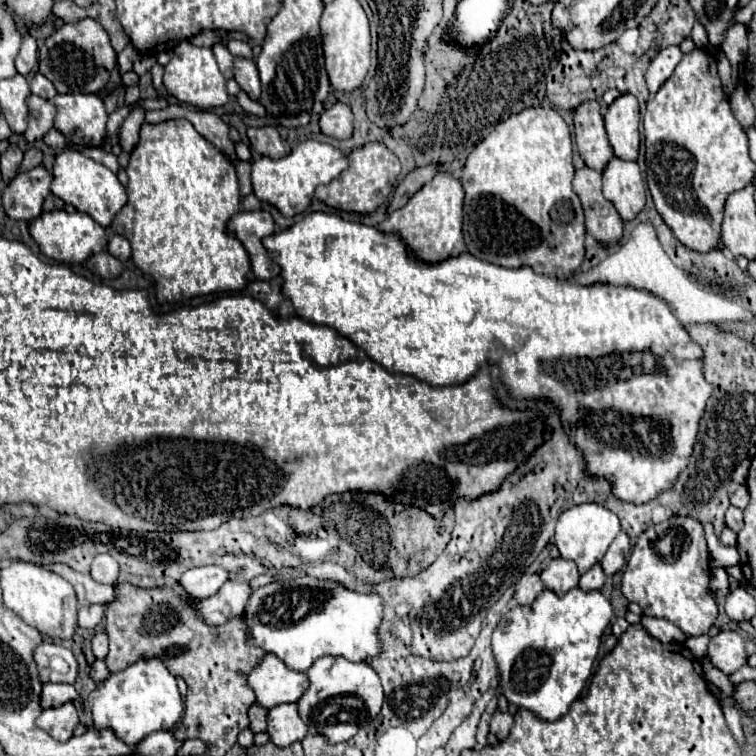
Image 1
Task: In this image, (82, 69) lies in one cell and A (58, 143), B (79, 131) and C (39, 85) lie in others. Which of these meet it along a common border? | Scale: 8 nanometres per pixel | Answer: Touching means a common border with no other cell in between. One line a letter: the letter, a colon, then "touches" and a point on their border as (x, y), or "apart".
A: apart
B: touches (78, 92)
C: touches (48, 80)

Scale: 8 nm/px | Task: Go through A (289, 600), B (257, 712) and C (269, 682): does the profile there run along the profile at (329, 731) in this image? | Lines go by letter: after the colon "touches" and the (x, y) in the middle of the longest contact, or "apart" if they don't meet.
A: touches (336, 655)
B: apart
C: touches (307, 688)

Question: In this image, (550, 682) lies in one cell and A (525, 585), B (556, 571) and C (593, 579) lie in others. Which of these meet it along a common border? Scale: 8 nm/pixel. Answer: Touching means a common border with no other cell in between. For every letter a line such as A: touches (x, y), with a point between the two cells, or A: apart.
A: touches (531, 602)
B: touches (557, 594)
C: touches (587, 591)

